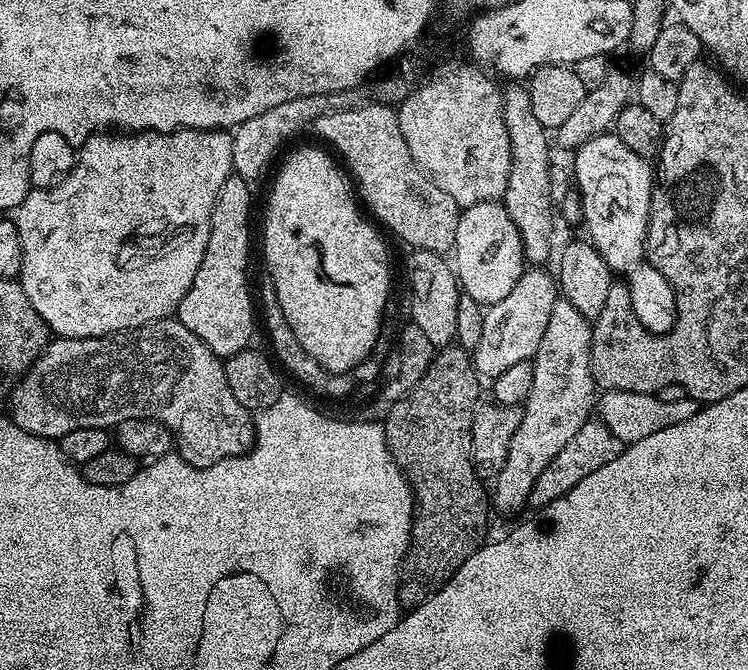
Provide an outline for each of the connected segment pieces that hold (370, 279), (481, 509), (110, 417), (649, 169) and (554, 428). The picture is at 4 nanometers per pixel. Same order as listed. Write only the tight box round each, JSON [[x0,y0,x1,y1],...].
[[264,148,392,372],[382,346,490,609],[10,318,256,468],[574,134,676,336],[490,298,598,512]]

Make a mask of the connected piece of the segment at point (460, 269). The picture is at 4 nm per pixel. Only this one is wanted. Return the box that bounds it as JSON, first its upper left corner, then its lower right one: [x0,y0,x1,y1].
[454,200,526,306]

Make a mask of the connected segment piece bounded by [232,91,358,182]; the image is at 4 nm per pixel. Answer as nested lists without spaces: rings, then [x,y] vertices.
[[[355,91],[332,92],[330,95],[314,94],[302,98],[290,98],[290,102],[282,102],[282,106],[274,106],[274,110],[266,110],[266,114],[258,114],[258,118],[250,118],[235,129],[232,137],[232,170],[243,180],[255,182],[260,171],[276,156],[276,151],[291,136],[296,136],[304,127],[315,125],[316,119],[327,112],[337,112],[343,108],[355,108],[358,97]]]

